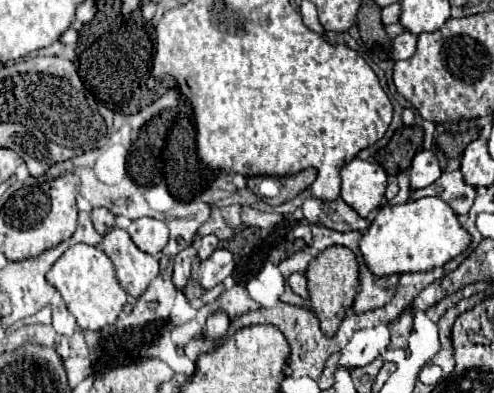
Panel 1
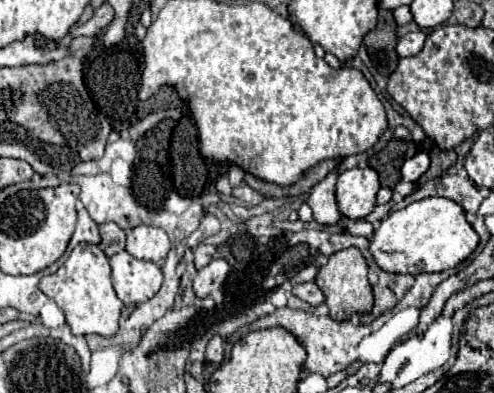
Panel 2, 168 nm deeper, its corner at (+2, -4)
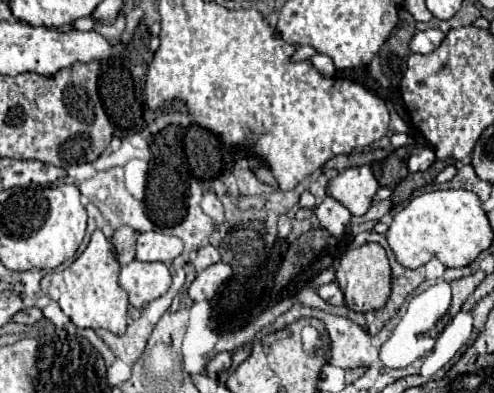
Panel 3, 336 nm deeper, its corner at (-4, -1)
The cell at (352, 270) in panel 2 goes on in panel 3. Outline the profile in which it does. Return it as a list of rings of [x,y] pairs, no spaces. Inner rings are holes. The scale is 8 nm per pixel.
[[[366,243],[362,247],[350,247],[344,257],[340,259],[336,281],[346,297],[346,307],[352,311],[364,313],[364,311],[376,311],[382,309],[390,297],[392,291],[392,271],[386,257],[386,251],[380,243]]]

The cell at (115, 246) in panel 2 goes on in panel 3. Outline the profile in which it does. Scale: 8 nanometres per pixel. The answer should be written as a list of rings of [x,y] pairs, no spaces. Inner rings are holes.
[[[120,227],[116,229],[114,237],[110,239],[112,245],[118,251],[118,261],[120,265],[128,265],[134,259],[134,249],[136,249],[136,231],[130,227]]]

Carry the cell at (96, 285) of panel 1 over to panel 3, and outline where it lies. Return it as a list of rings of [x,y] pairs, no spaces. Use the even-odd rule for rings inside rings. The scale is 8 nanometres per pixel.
[[[96,229],[88,247],[72,265],[60,273],[48,273],[42,277],[42,289],[60,305],[60,309],[72,319],[76,327],[108,329],[116,335],[124,335],[128,317],[128,293],[120,289],[118,273],[120,265],[114,245],[104,237],[100,229]]]

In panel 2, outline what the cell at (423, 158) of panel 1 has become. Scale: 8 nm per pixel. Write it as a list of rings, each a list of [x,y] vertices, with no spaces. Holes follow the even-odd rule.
[[[418,152],[416,156],[408,158],[408,160],[402,164],[402,180],[416,184],[416,182],[426,174],[428,168],[430,168],[430,158],[428,158],[428,154]]]

